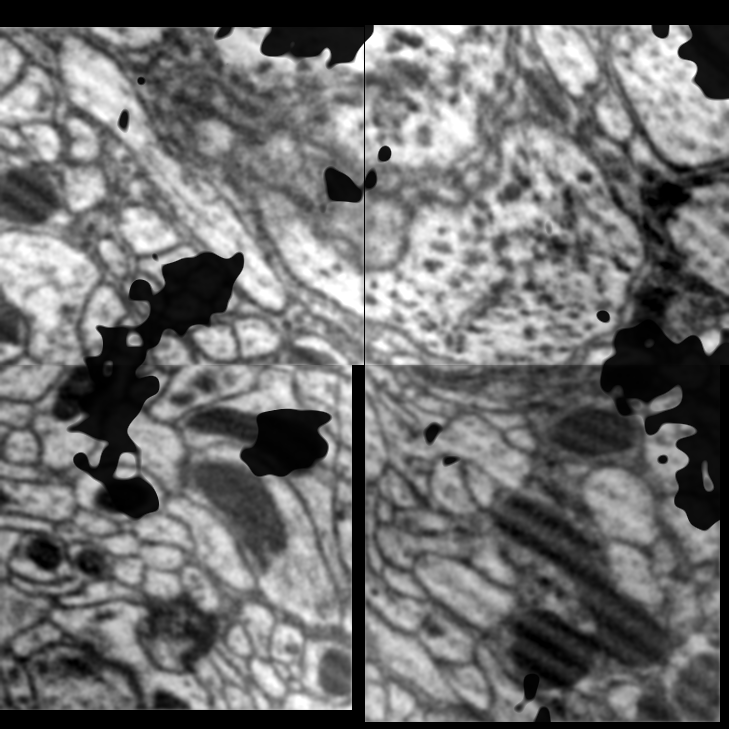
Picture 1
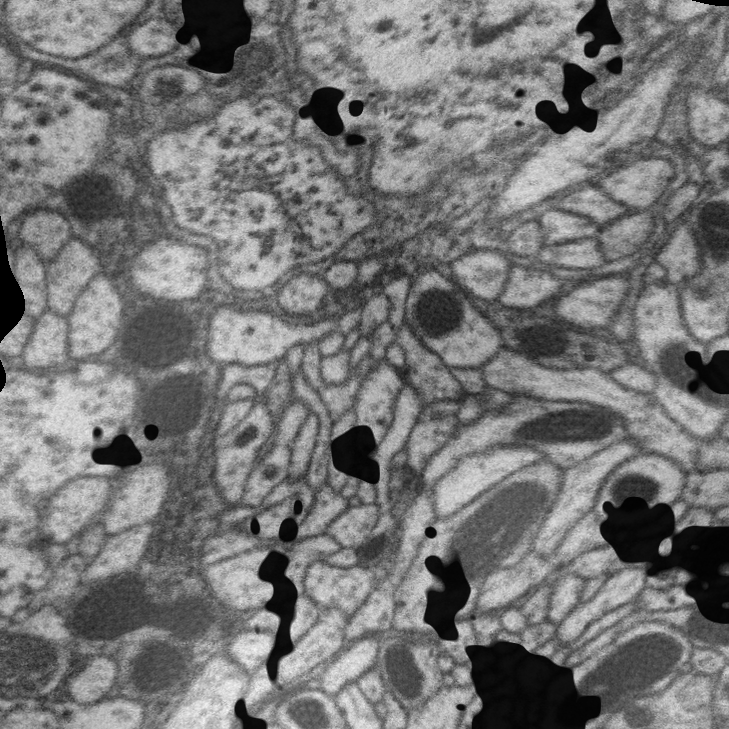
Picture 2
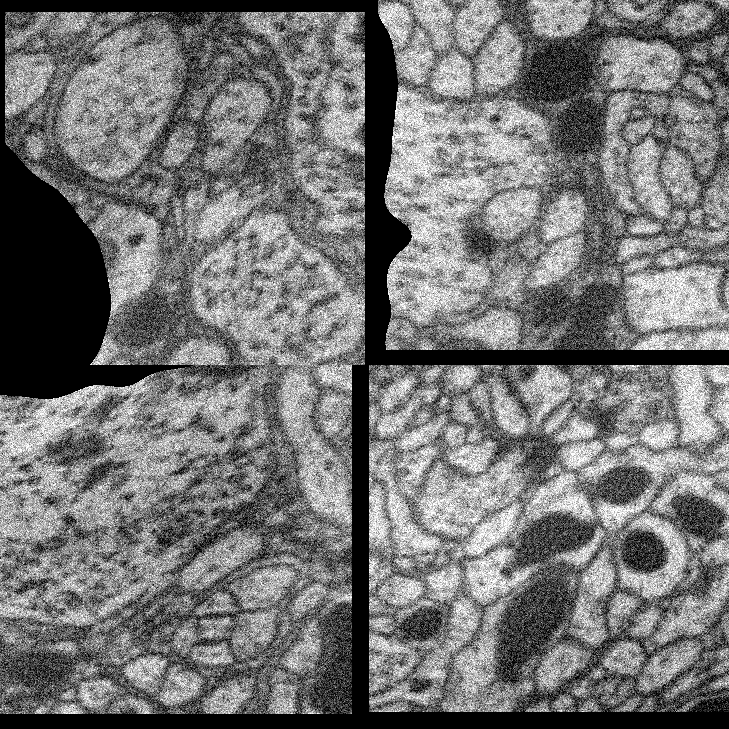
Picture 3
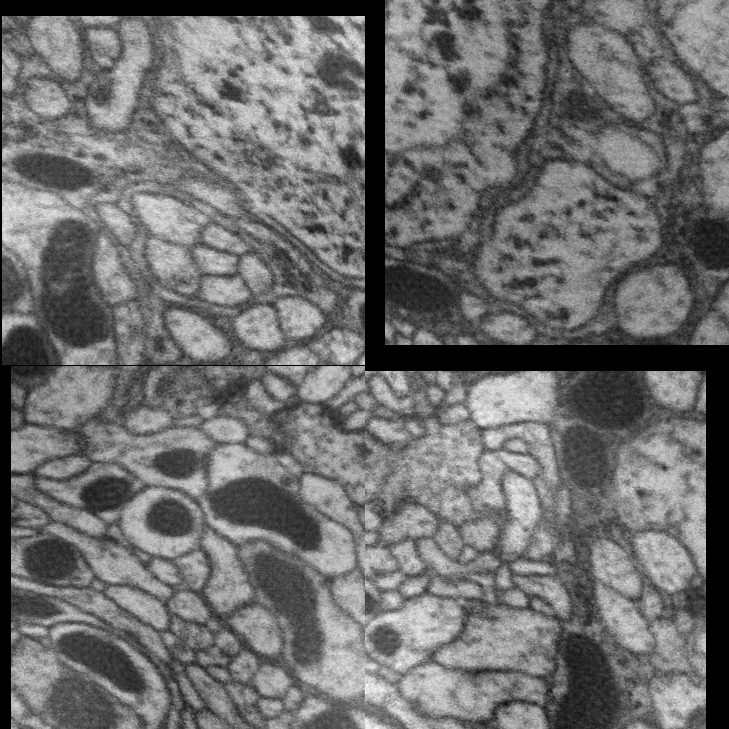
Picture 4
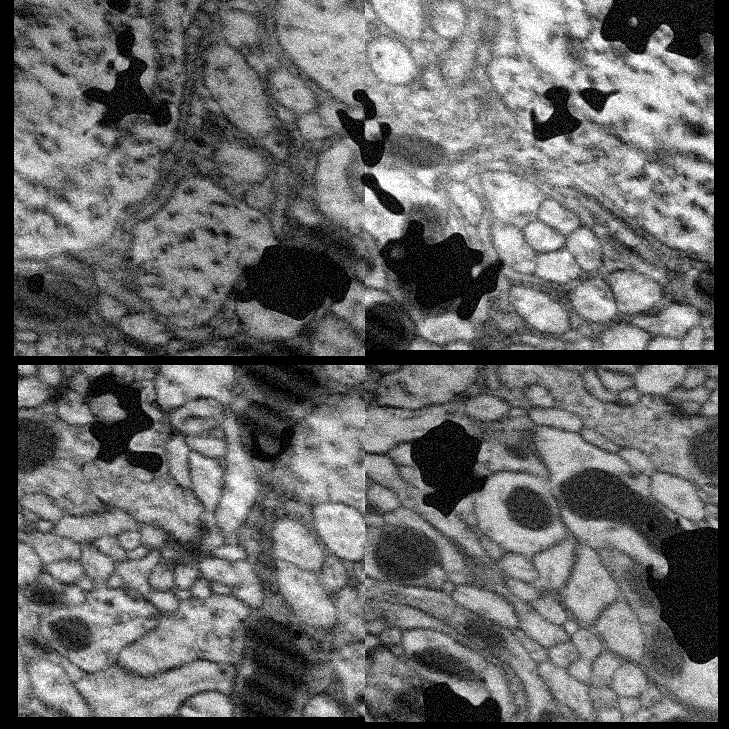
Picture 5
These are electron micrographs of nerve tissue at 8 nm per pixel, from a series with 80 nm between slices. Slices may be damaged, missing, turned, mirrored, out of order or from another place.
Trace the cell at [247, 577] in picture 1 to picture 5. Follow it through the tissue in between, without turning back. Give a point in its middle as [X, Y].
[618, 628]

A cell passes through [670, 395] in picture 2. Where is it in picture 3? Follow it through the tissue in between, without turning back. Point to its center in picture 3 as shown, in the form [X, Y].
[692, 397]

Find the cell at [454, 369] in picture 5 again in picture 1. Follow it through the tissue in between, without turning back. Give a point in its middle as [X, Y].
[29, 380]

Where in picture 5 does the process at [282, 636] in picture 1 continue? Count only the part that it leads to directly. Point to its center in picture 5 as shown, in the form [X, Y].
[630, 681]

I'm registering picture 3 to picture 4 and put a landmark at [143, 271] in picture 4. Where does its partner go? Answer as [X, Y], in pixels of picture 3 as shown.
[274, 642]

